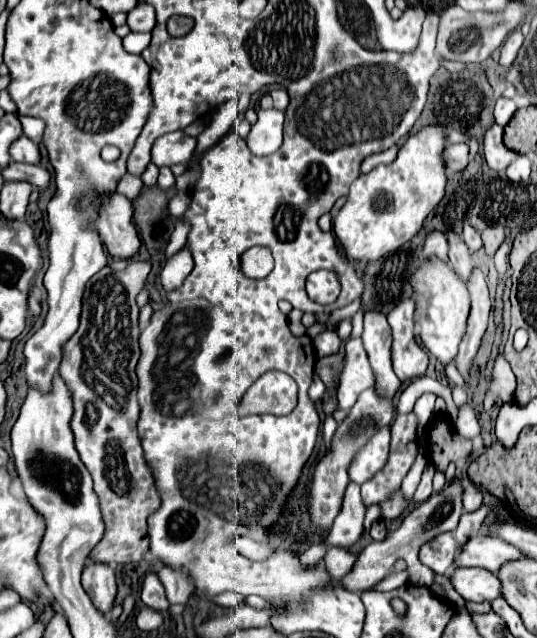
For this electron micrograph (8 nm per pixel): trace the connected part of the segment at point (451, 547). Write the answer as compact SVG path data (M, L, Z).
M442 533L440 537L434 537L424 549L420 549L420 561L428 565L436 573L448 573L456 557L456 541L452 533Z

